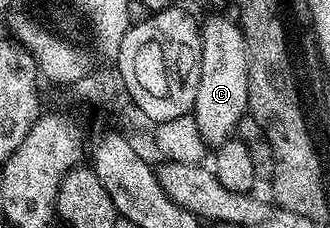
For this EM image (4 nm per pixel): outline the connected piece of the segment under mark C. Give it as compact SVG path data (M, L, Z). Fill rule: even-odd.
M208 16L200 24L200 73L198 90L192 103L191 115L196 119L198 134L202 134L204 144L219 146L239 129L240 119L248 110L250 94L250 74L248 73L248 47L244 41L244 32L239 23L228 16Z

